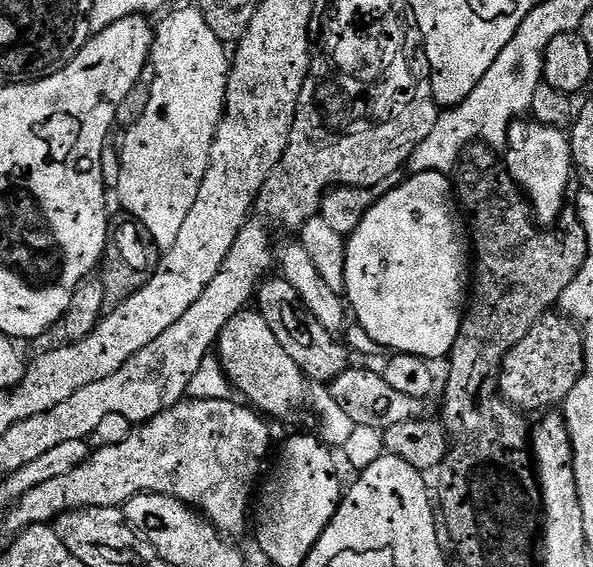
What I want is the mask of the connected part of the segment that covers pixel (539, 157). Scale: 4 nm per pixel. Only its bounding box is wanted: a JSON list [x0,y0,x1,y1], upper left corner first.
[502,119,574,228]

